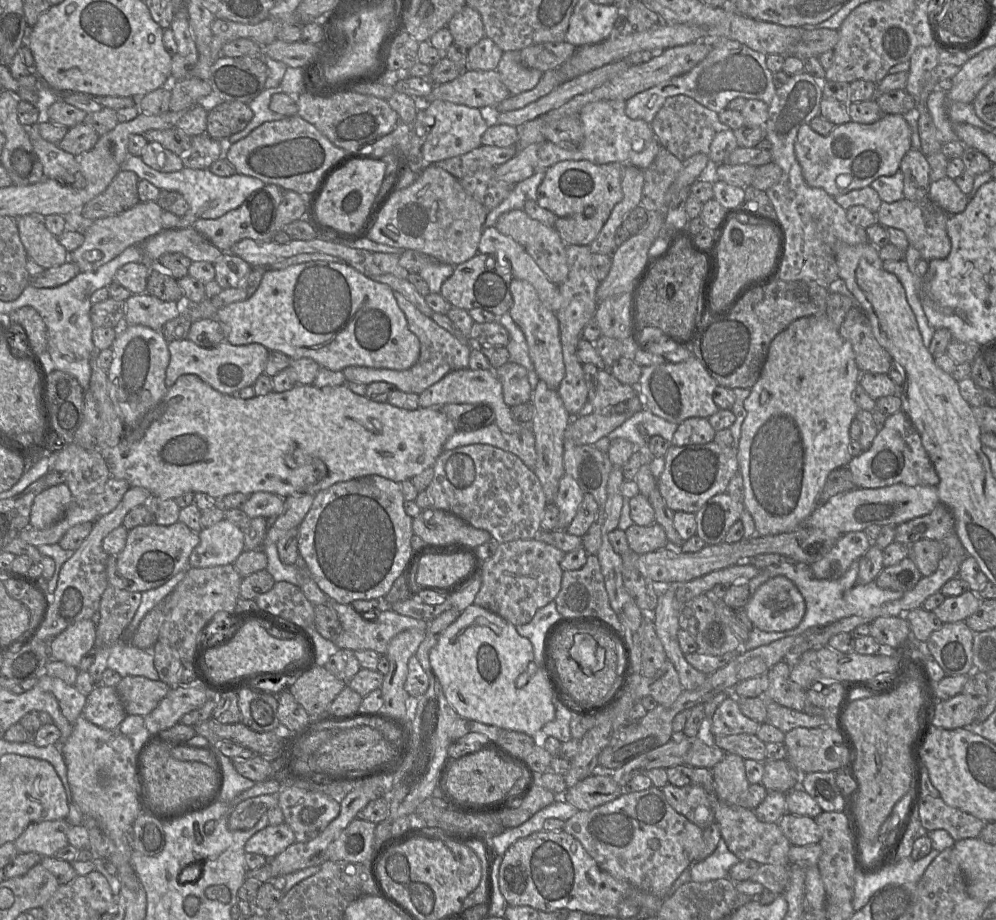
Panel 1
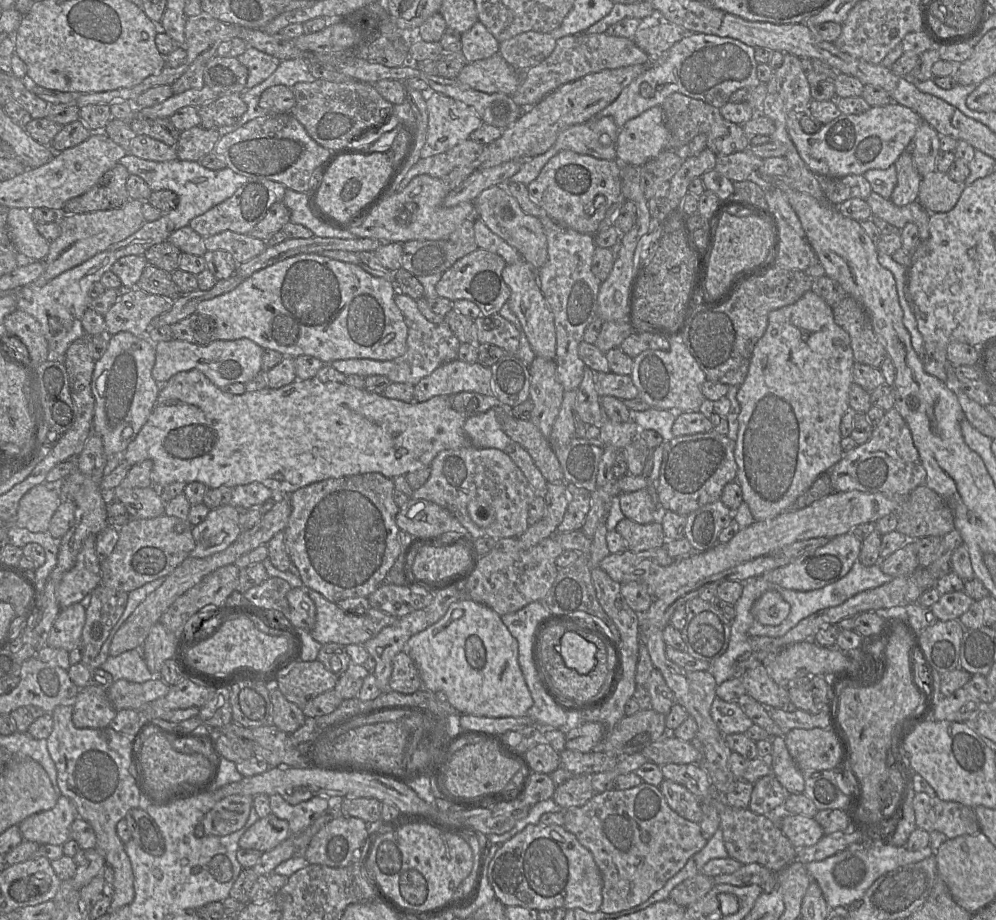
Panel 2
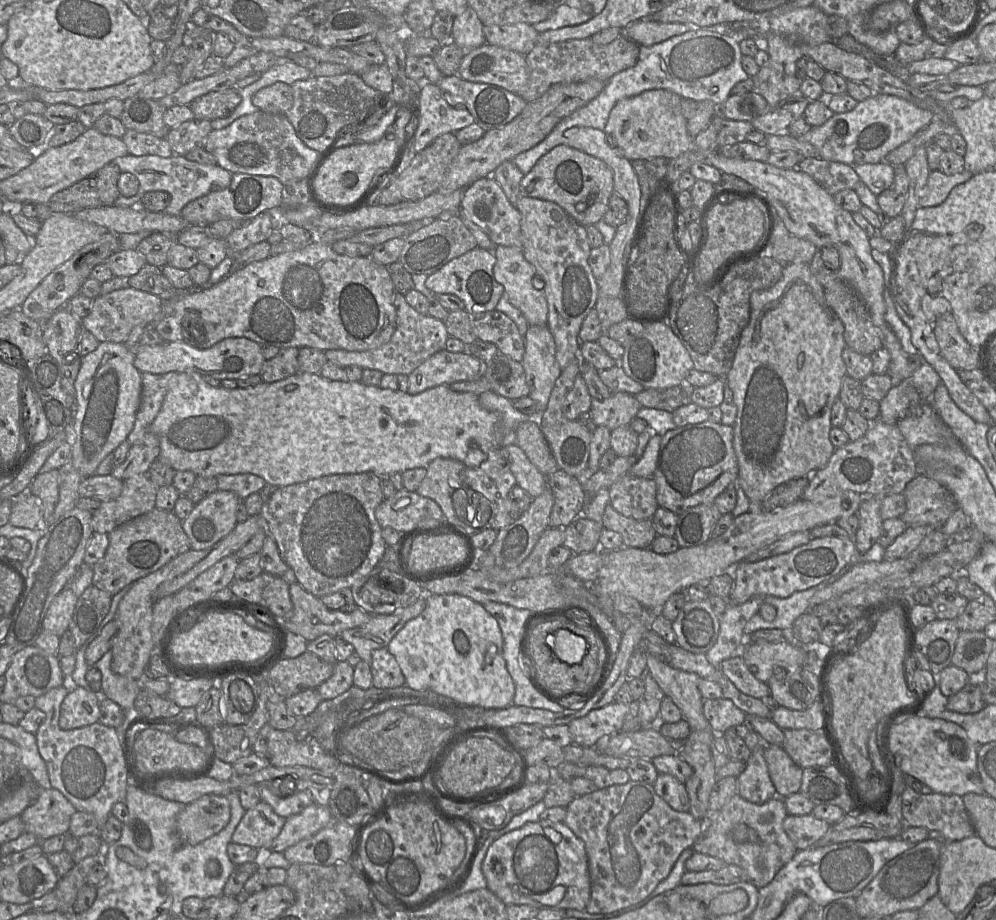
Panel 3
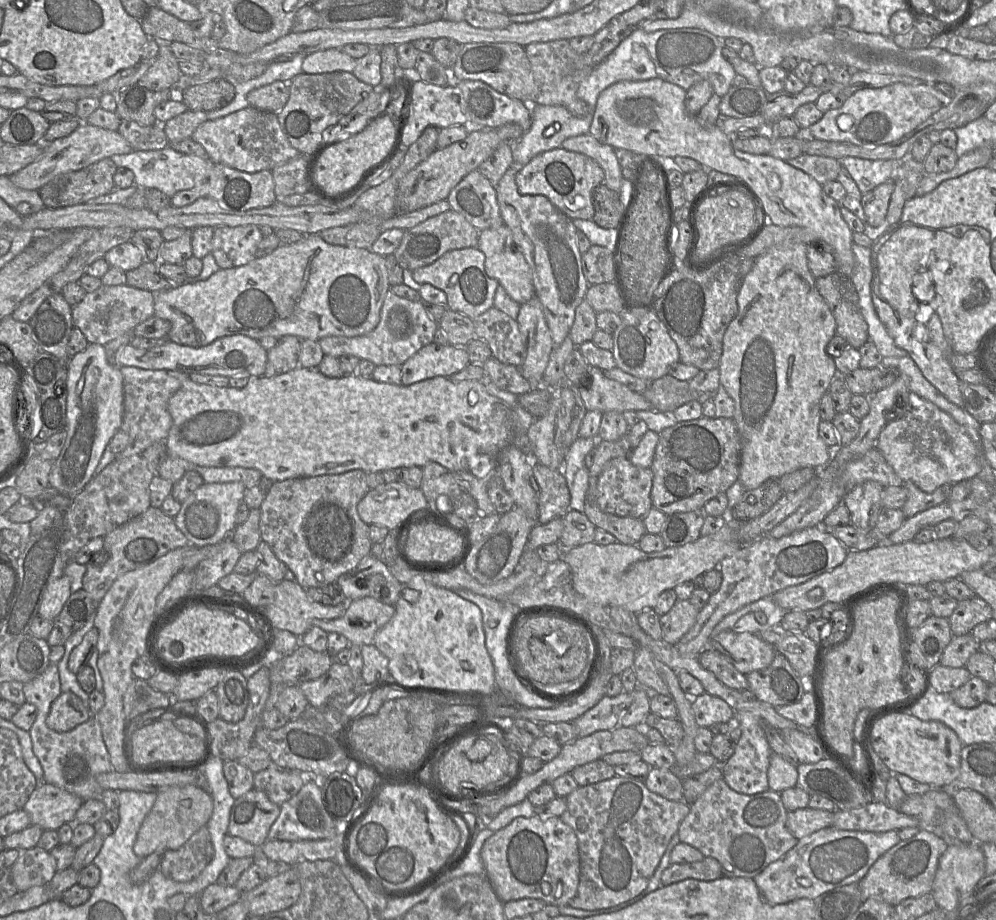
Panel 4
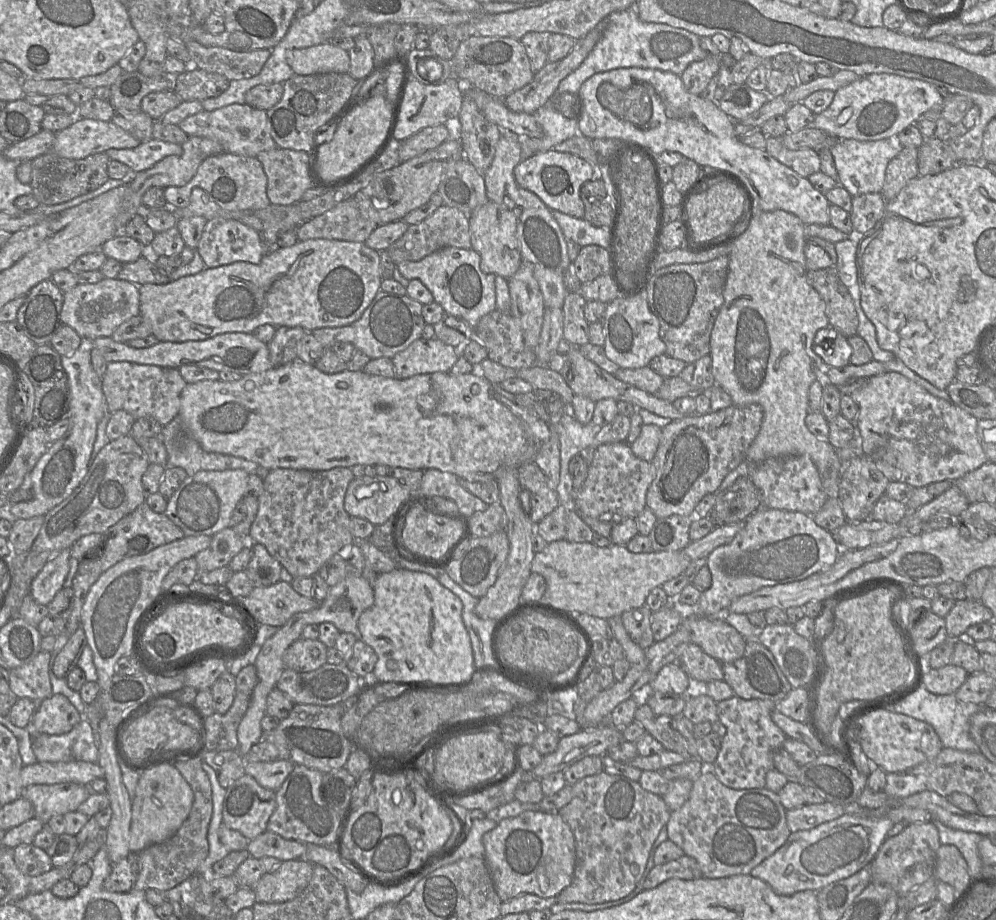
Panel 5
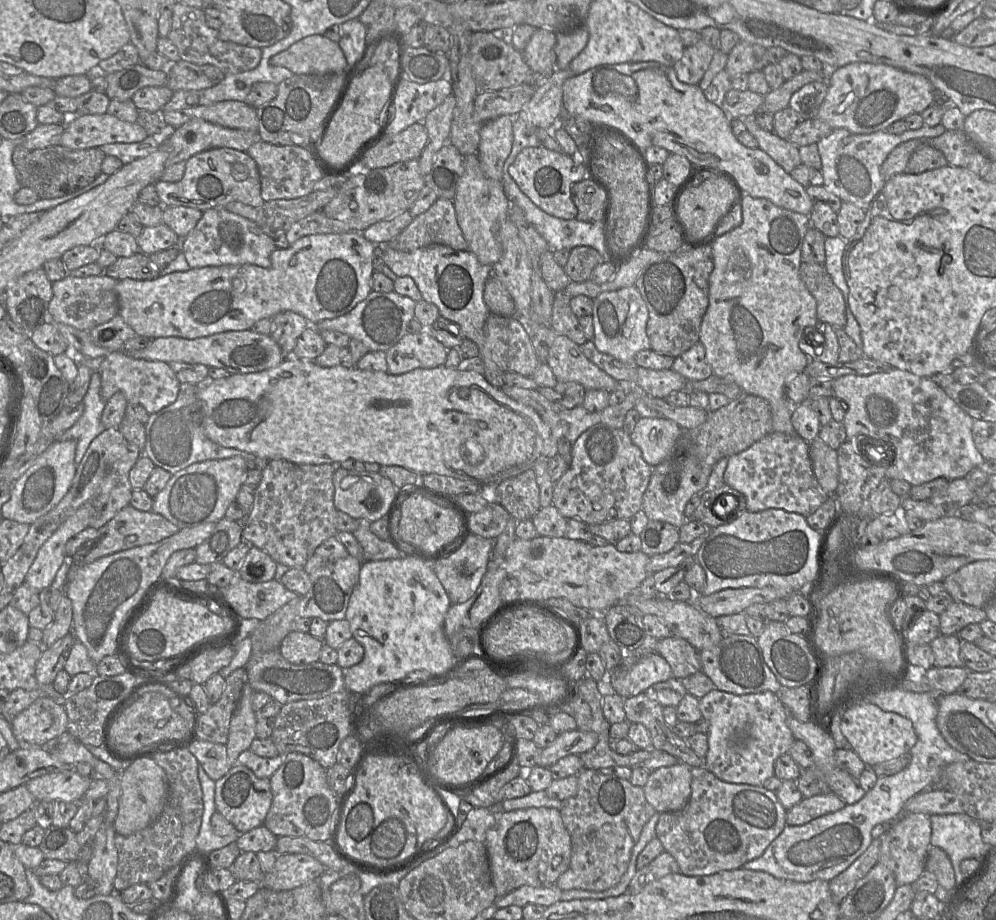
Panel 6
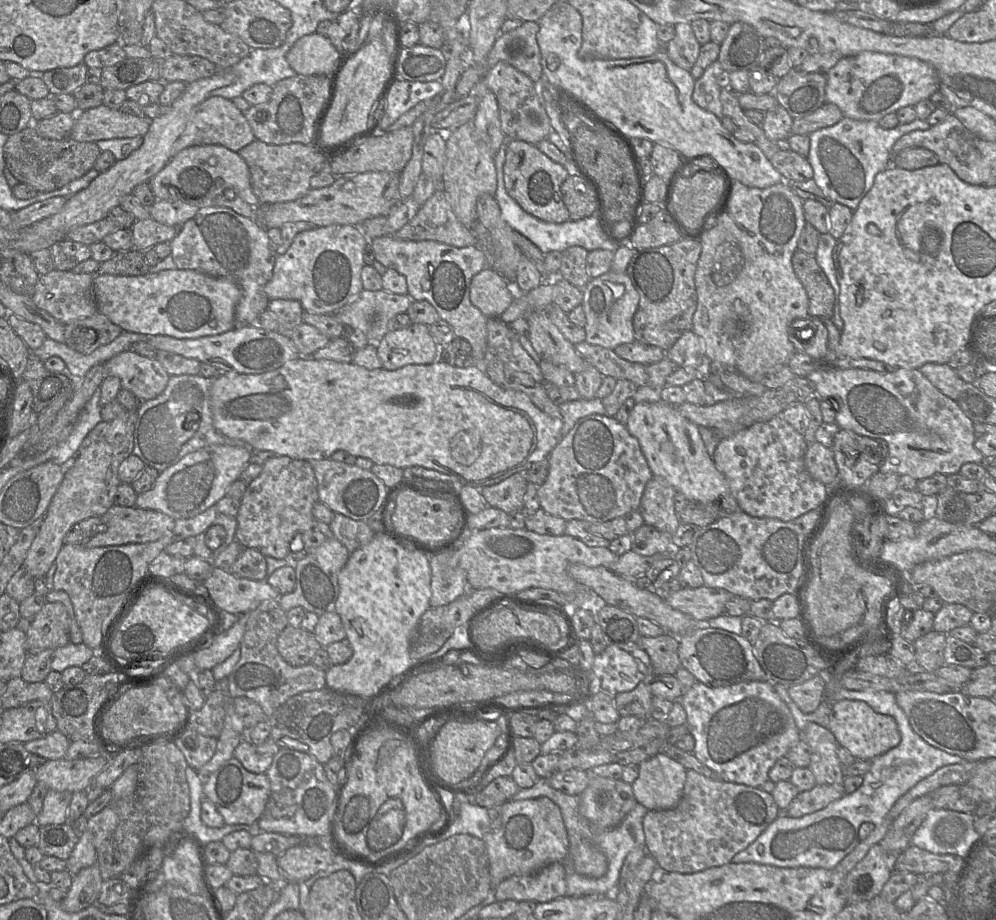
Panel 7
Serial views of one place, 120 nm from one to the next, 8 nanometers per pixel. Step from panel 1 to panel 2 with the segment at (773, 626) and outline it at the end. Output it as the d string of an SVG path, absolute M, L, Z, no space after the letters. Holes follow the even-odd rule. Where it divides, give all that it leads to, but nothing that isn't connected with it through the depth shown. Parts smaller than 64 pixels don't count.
M766 591L753 604L752 614L761 624L781 624L790 612L790 604L777 591Z

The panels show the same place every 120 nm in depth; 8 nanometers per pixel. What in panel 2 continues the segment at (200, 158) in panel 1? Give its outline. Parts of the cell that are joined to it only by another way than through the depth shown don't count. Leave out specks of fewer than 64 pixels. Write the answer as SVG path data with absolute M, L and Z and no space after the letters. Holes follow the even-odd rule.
M196 126L180 132L175 150L180 160L199 161L203 156L214 152L220 138L217 129Z

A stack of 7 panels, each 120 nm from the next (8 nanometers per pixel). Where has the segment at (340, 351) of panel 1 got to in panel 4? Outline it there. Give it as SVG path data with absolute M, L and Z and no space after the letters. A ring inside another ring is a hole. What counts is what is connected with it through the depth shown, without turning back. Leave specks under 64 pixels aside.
M315 233L305 235L299 242L289 245L280 245L270 254L255 258L246 265L220 269L206 280L185 282L172 289L152 293L154 294L154 316L168 320L171 323L171 329L167 335L167 339L181 345L202 347L212 343L218 338L235 334L246 335L257 341L267 336L280 339L284 336L292 335L298 337L300 342L305 339L318 341L327 336L355 337L365 335L377 326L380 319L381 308L390 287L384 256L363 248L332 245Z

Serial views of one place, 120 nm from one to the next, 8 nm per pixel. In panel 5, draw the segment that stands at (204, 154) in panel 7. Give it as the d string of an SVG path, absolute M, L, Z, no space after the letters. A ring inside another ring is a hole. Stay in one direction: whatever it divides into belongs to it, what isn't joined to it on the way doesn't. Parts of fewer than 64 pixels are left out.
M222 152L206 158L200 164L195 176L187 184L164 188L167 206L171 209L186 207L190 203L190 196L194 188L201 188L213 202L229 211L255 211L271 204L266 194L267 177L257 157L245 157Z

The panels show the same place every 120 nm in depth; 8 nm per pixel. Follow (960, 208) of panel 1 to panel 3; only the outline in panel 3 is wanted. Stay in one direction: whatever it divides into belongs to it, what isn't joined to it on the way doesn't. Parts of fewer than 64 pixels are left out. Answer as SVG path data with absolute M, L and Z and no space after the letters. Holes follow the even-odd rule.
M932 170L925 187L920 192L920 207L934 207L942 204L955 186L966 182L972 176L973 174L967 170L954 175Z

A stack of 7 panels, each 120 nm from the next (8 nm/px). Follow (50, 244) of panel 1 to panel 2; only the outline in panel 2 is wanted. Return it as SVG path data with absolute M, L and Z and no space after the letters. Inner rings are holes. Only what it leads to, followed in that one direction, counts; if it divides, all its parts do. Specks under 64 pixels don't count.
M9 209L7 225L10 238L19 253L33 261L43 261L46 258L50 242L38 232L30 211Z

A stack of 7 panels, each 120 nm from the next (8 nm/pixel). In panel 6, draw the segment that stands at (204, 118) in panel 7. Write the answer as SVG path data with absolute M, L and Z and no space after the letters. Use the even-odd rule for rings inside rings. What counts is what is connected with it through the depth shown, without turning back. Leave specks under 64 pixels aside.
M193 119L175 128L174 133L169 137L170 153L160 180L166 182L180 181L183 178L187 160L200 152L216 148L231 148L247 152L257 140L260 140L257 132L226 128L202 119Z

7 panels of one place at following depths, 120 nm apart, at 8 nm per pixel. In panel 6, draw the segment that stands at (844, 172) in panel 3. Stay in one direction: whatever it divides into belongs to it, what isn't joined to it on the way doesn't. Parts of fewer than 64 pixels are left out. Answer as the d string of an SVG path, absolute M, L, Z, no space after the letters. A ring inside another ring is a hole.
M753 115L737 118L744 123L746 129L758 141L758 148L767 153L779 166L790 173L802 164L799 146L782 139L774 132L762 129L755 122Z

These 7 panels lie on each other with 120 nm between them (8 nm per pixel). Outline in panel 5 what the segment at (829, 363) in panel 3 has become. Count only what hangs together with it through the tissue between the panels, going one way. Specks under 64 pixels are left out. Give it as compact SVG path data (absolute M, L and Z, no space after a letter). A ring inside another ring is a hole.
M757 209L747 230L731 245L724 302L711 332L710 355L715 383L732 397L733 404L759 404L763 409L761 429L748 448L746 461L759 463L771 457L809 456L818 468L825 492L831 497L831 492L837 496L842 462L829 441L818 439L805 423L810 412L809 388L817 379L825 380L827 367L813 351L814 337L819 329L829 326L829 319L823 299L806 276L804 229L805 224L789 212Z

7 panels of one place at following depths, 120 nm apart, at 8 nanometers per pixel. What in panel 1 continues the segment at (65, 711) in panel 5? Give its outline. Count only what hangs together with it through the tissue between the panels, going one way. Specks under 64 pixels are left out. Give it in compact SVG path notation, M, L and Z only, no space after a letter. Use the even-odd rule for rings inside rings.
M95 685L86 696L82 717L92 724L106 729L117 729L127 716L115 687Z

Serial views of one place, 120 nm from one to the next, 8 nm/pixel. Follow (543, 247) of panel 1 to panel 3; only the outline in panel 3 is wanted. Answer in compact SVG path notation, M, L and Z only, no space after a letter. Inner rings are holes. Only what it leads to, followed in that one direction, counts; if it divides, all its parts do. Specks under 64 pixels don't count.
M482 177L463 189L459 210L480 227L495 245L522 249L521 216L493 177Z

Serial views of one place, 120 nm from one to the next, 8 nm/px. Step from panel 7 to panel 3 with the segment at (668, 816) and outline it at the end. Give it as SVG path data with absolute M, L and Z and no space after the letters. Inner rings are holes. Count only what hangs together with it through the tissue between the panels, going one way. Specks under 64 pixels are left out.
M734 795L719 811L710 810L701 820L702 832L692 845L694 852L719 858L727 864L737 865L743 868L747 875L747 881L758 889L768 885L777 872L787 864L798 851L792 840L783 828L783 822L788 812L783 798L776 796L763 804L755 804ZM739 823L745 823L759 834L759 843L734 842L731 838L731 830Z

